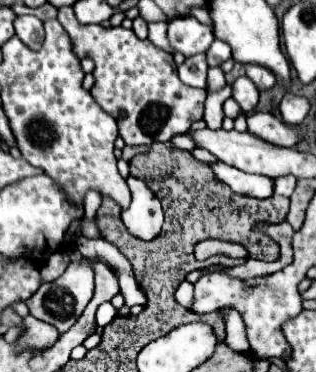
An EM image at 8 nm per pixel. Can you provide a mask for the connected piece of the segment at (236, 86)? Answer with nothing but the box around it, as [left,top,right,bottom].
[231,76,259,112]

